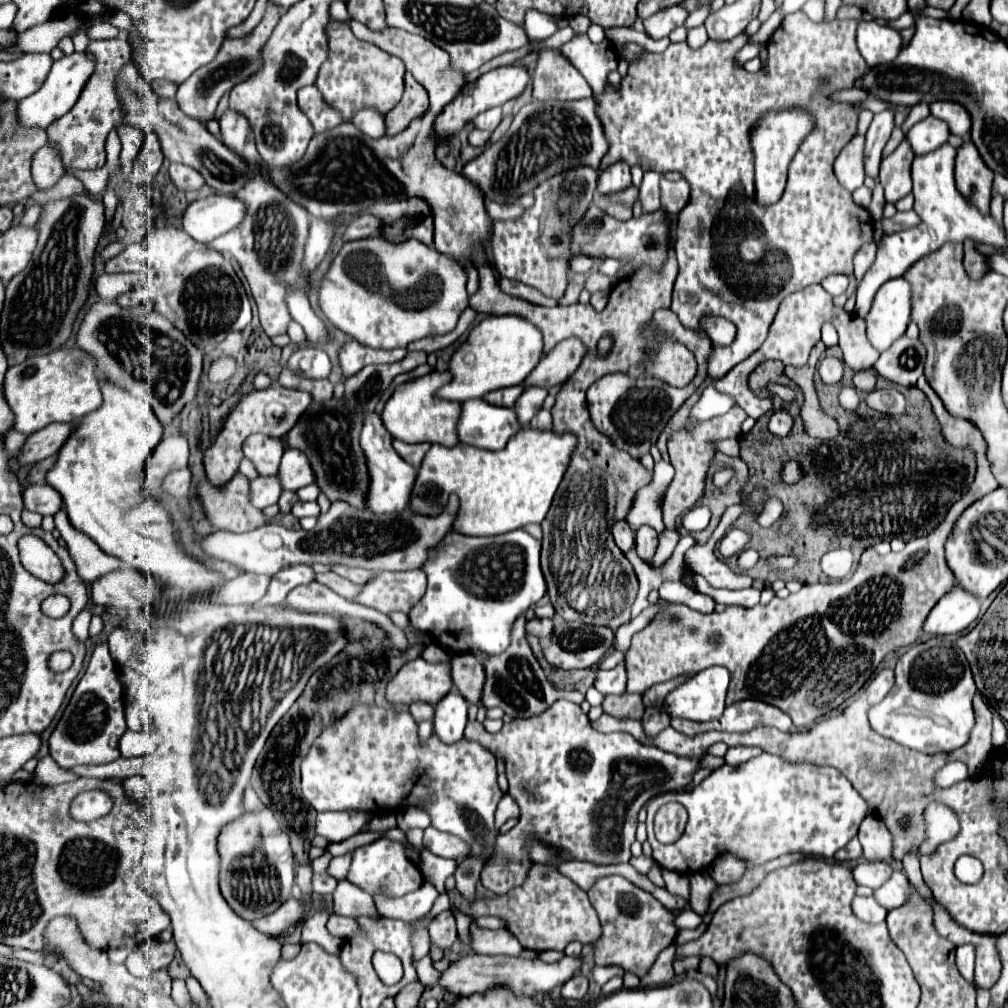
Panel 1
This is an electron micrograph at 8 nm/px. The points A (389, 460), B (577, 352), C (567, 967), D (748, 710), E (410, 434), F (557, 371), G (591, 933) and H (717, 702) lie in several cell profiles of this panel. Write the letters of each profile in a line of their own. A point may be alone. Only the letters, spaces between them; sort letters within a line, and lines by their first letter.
A
B F
C
D
E
G
H

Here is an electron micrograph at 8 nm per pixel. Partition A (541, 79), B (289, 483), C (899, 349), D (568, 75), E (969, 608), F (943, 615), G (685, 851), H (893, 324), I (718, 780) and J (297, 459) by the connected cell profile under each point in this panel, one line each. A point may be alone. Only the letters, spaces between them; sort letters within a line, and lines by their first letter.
A D
B J
C
E F
G I
H

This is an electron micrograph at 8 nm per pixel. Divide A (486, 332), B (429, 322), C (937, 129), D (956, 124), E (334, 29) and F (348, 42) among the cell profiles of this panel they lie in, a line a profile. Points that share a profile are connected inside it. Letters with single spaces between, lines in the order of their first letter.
A
B
C
D
E F

